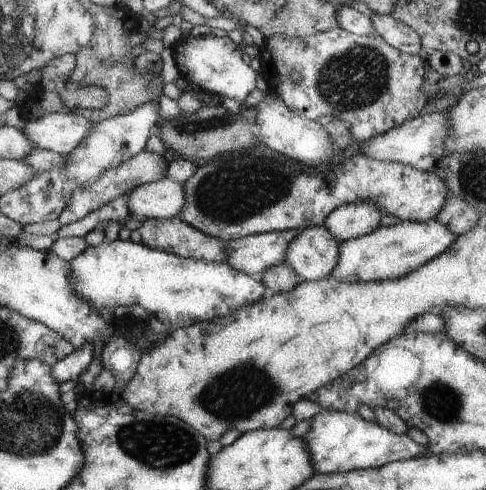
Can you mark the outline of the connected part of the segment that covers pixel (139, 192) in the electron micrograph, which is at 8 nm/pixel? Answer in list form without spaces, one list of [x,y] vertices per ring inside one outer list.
[[[168,178],[137,186],[128,193],[128,210],[132,219],[169,219],[179,216],[185,205],[182,183]]]

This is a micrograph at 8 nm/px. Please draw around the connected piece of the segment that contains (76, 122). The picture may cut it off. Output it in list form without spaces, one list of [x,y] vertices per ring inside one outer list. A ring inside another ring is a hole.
[[[68,110],[28,120],[21,131],[36,149],[65,155],[83,141],[93,124],[84,115]]]

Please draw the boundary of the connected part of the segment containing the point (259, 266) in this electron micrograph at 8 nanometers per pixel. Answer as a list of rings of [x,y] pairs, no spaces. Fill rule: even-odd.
[[[300,230],[248,235],[225,243],[225,262],[234,270],[253,276],[285,262],[287,248]]]

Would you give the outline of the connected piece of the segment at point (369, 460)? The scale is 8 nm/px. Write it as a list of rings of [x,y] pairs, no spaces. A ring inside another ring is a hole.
[[[322,409],[310,421],[310,429],[301,438],[316,473],[343,473],[351,470],[378,468],[392,461],[403,461],[428,454],[408,435],[397,435],[379,423],[369,422],[358,413]]]

